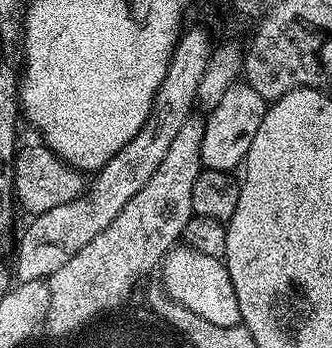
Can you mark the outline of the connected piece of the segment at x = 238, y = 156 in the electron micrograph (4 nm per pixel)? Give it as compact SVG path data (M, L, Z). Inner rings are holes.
M248 83L232 85L219 99L214 109L208 110L204 118L205 130L201 140L201 163L206 169L228 173L236 170L244 162L247 151L251 151L251 142L255 139L255 131L259 131L259 123L263 123L263 115L267 108L264 97L259 95Z

